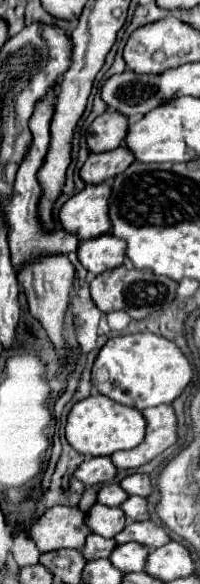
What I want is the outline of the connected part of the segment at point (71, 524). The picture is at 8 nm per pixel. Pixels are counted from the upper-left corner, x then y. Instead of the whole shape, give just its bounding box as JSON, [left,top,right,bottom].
[31,507,89,553]

